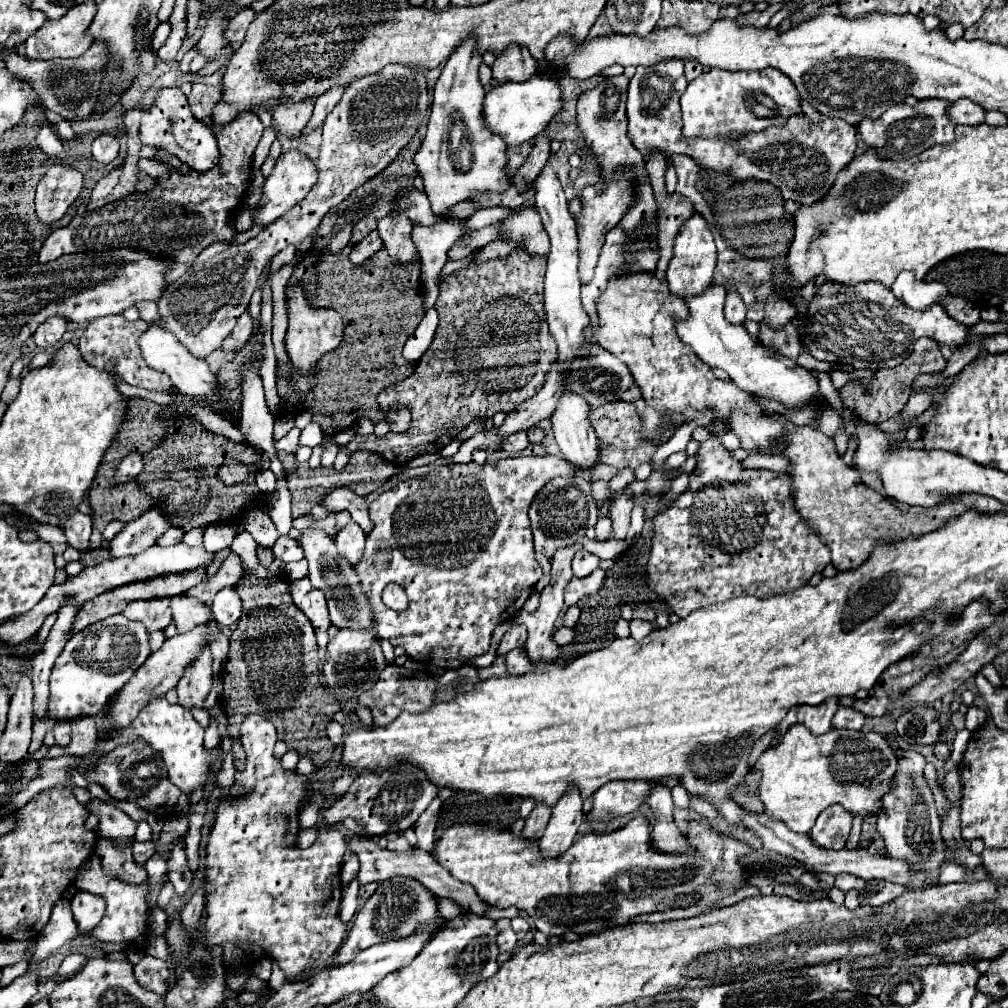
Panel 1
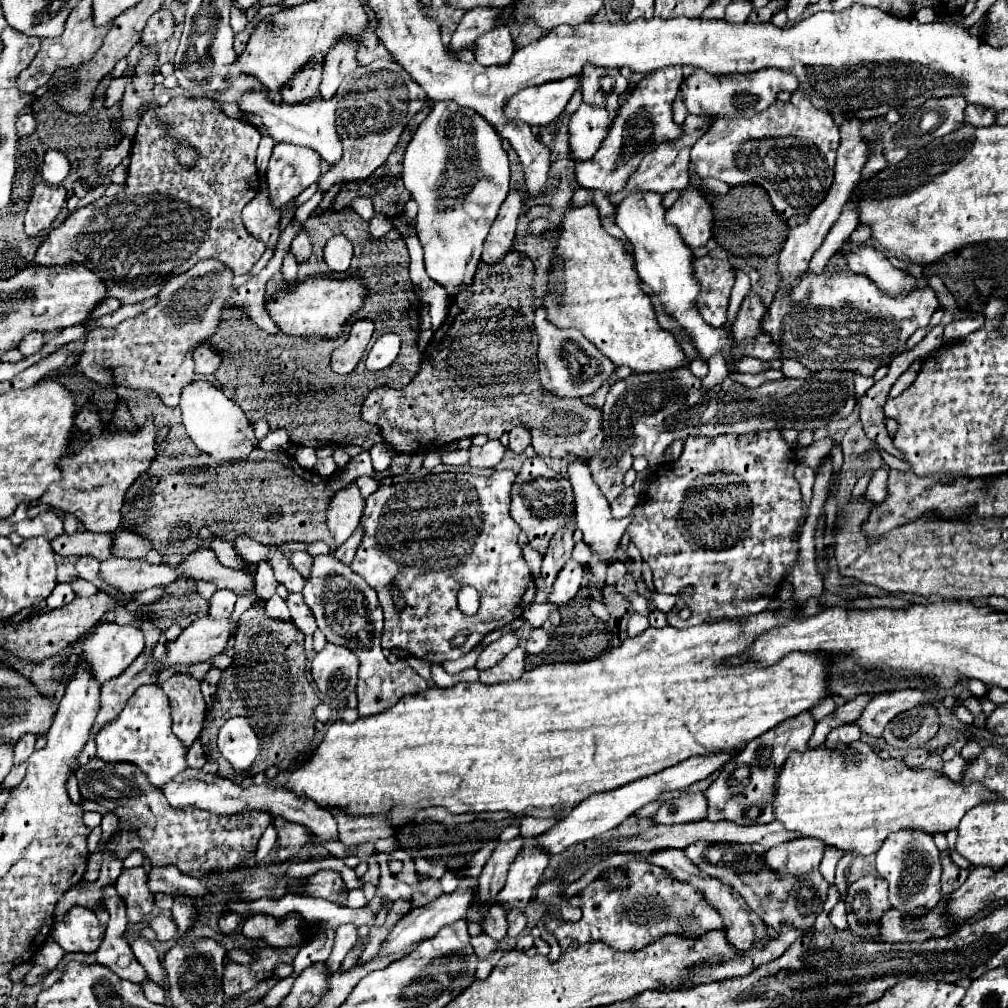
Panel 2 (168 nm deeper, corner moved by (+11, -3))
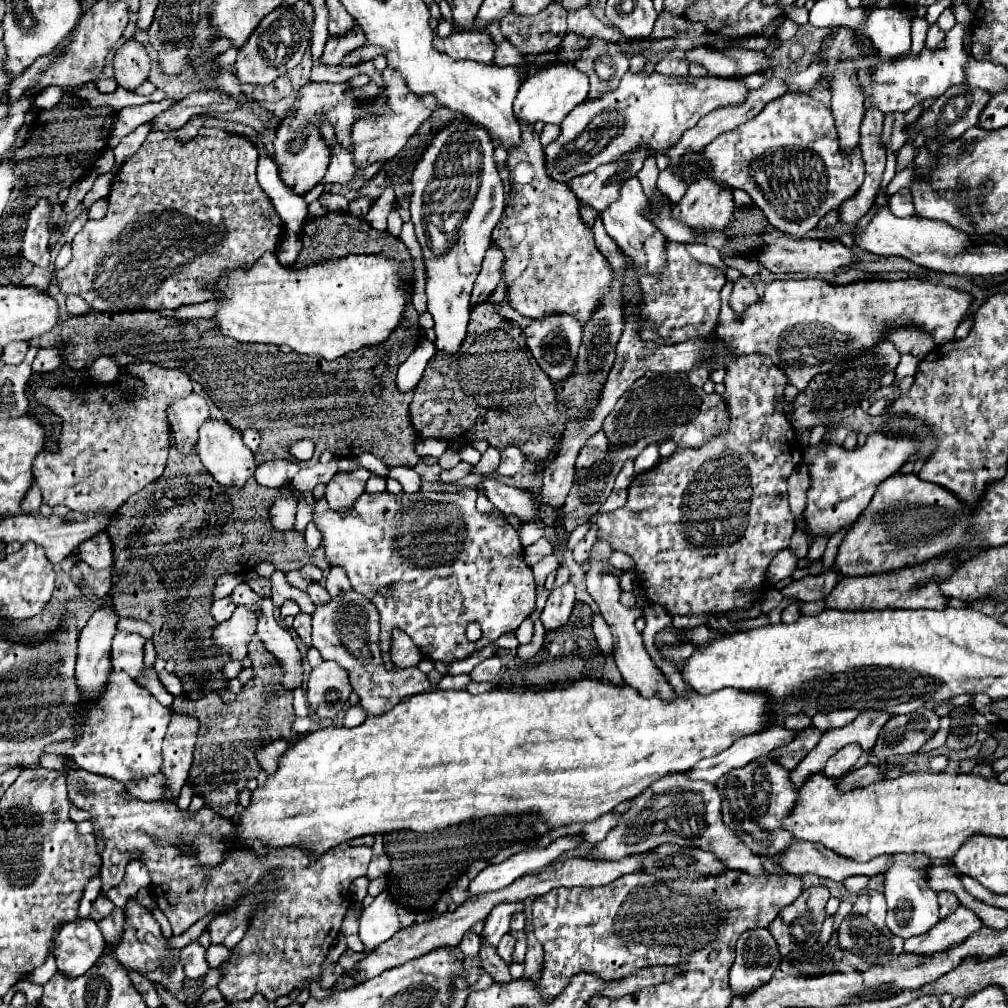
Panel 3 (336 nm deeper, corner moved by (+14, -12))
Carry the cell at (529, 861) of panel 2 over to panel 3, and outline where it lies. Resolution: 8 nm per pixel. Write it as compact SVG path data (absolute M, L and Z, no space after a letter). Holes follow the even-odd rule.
M502 902L496 908L492 908L492 912L486 918L486 926L482 936L486 936L488 944L496 946L500 942L500 936L504 936L510 930L510 920L516 912L524 912L524 902Z

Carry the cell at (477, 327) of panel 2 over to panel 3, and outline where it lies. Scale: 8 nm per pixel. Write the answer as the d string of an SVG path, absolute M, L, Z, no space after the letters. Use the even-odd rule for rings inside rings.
M490 300L472 306L468 334L456 354L436 352L430 358L408 412L418 440L442 438L448 444L486 440L496 450L516 444L532 464L548 460L566 428L564 404L526 348L524 330L502 318Z

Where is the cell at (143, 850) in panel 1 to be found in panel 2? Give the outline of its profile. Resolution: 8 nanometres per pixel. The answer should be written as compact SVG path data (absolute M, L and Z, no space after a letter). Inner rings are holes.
M143 867L125 869L119 875L115 889L119 891L119 897L127 907L129 923L141 923L151 917L155 905L153 905L153 893L147 887L147 873Z

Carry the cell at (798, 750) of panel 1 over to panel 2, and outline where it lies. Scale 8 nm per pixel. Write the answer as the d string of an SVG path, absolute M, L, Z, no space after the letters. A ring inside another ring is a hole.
M857 741L851 745L841 745L837 751L829 751L825 745L817 749L807 749L805 753L793 751L779 777L777 795L773 799L775 819L781 821L789 831L797 831L803 837L823 839L825 845L855 851L859 855L873 855L889 833L911 829L923 833L947 833L959 827L963 815L983 801L995 801L997 795L983 787L981 783L971 783L965 787L961 781L953 781L945 773L935 769L911 769L897 759L881 759L867 743Z

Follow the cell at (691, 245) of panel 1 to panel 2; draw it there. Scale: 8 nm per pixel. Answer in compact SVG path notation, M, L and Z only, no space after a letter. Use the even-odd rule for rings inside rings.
M687 185L675 205L667 209L665 221L677 225L683 241L697 249L711 239L715 215L703 193L695 185Z

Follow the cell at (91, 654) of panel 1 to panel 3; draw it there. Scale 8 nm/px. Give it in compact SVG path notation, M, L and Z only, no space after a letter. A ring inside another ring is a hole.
M118 630L112 640L112 672L124 672L136 678L144 668L144 642L140 634Z

